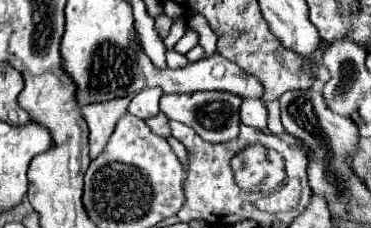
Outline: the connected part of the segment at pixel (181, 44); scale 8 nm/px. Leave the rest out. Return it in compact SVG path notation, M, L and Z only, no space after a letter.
M187 27L185 35L177 41L175 49L177 49L179 53L185 55L185 53L188 53L195 45L197 45L197 43L199 43L199 35L197 35L191 27Z

